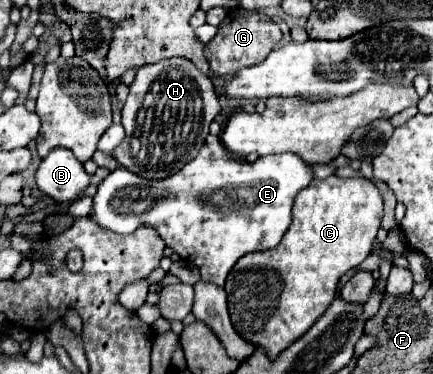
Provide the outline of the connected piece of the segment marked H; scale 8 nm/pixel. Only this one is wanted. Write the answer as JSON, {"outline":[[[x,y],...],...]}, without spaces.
{"outline":[[[172,58],[140,68],[130,84],[128,100],[122,106],[126,140],[114,148],[112,156],[122,168],[146,180],[162,180],[180,172],[196,158],[218,114],[220,102],[210,78],[198,72],[190,60]]]}

